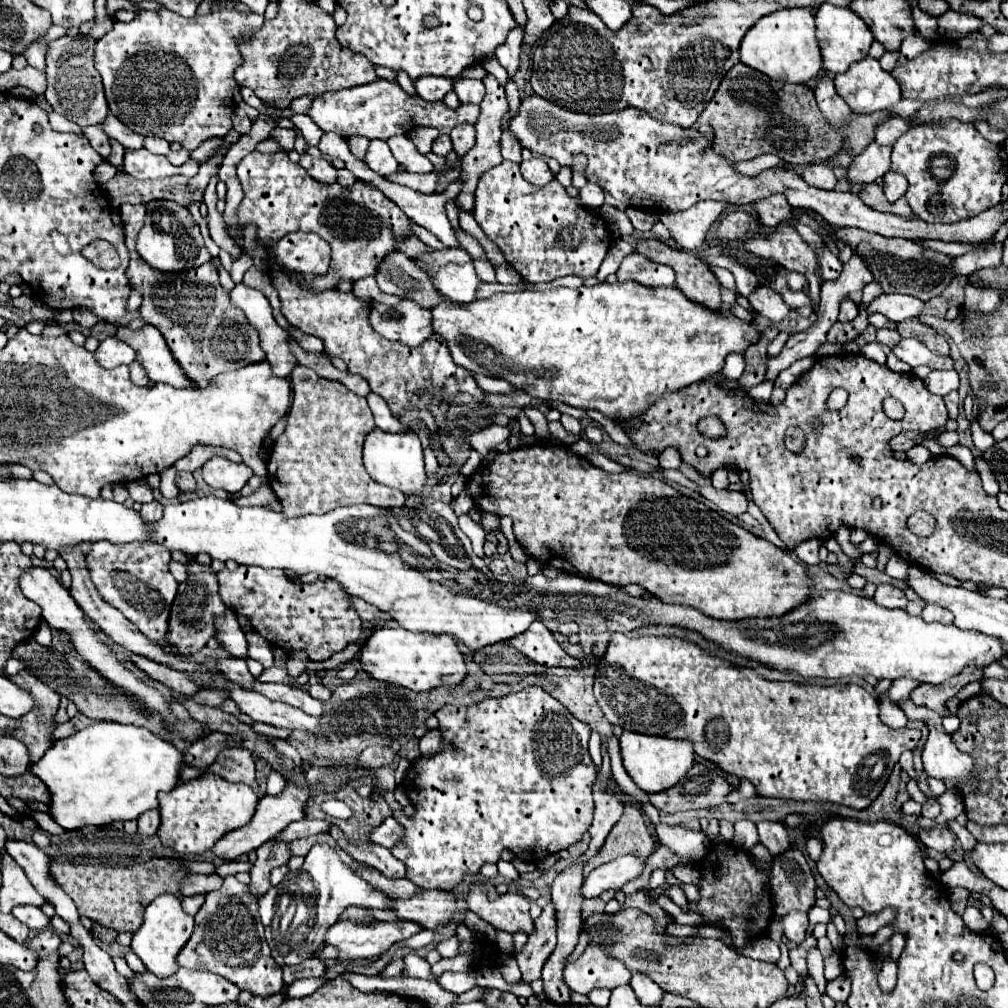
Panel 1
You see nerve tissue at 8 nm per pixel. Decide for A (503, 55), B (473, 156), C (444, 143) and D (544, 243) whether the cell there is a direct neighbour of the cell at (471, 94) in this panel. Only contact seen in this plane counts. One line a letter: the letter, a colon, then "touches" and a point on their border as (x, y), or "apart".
A: apart
B: touches (484, 92)
C: apart
D: apart

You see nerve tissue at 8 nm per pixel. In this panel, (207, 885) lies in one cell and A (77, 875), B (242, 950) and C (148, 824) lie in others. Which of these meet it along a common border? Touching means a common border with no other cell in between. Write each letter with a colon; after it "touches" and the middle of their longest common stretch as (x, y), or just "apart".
A: touches (179, 884)
B: touches (215, 889)
C: apart

